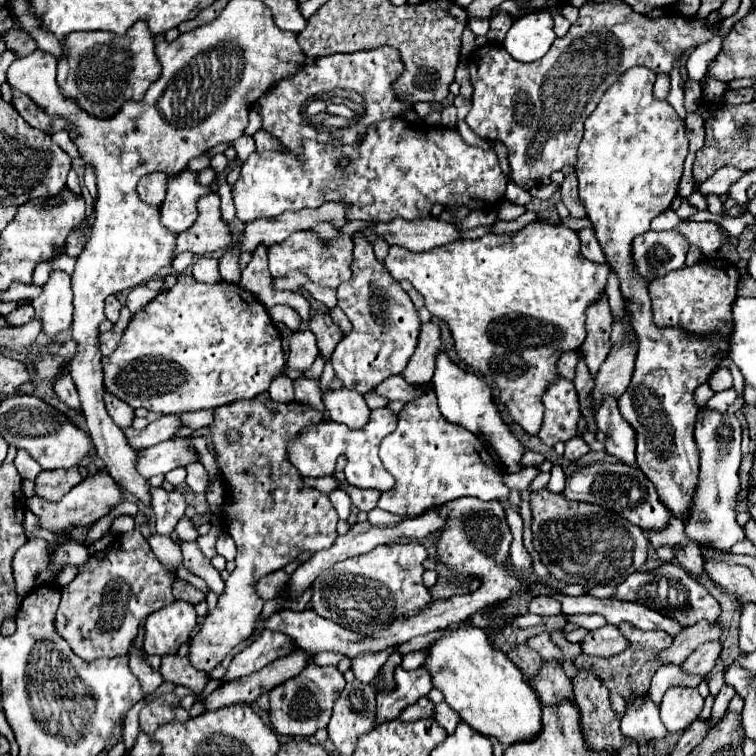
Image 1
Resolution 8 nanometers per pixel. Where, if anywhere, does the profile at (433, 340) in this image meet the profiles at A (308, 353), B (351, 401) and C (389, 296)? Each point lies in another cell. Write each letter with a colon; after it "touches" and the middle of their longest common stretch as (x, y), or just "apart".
A: apart
B: apart
C: touches (413, 349)

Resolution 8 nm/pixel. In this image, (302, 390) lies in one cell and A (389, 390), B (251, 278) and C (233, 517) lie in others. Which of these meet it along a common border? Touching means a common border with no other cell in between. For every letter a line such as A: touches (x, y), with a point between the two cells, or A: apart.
A: apart
B: apart
C: touches (312, 406)

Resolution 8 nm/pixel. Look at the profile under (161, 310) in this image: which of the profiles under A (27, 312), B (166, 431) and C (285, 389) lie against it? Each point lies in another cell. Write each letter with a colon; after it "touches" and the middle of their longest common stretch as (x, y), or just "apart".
A: apart
B: touches (171, 413)
C: touches (272, 379)

